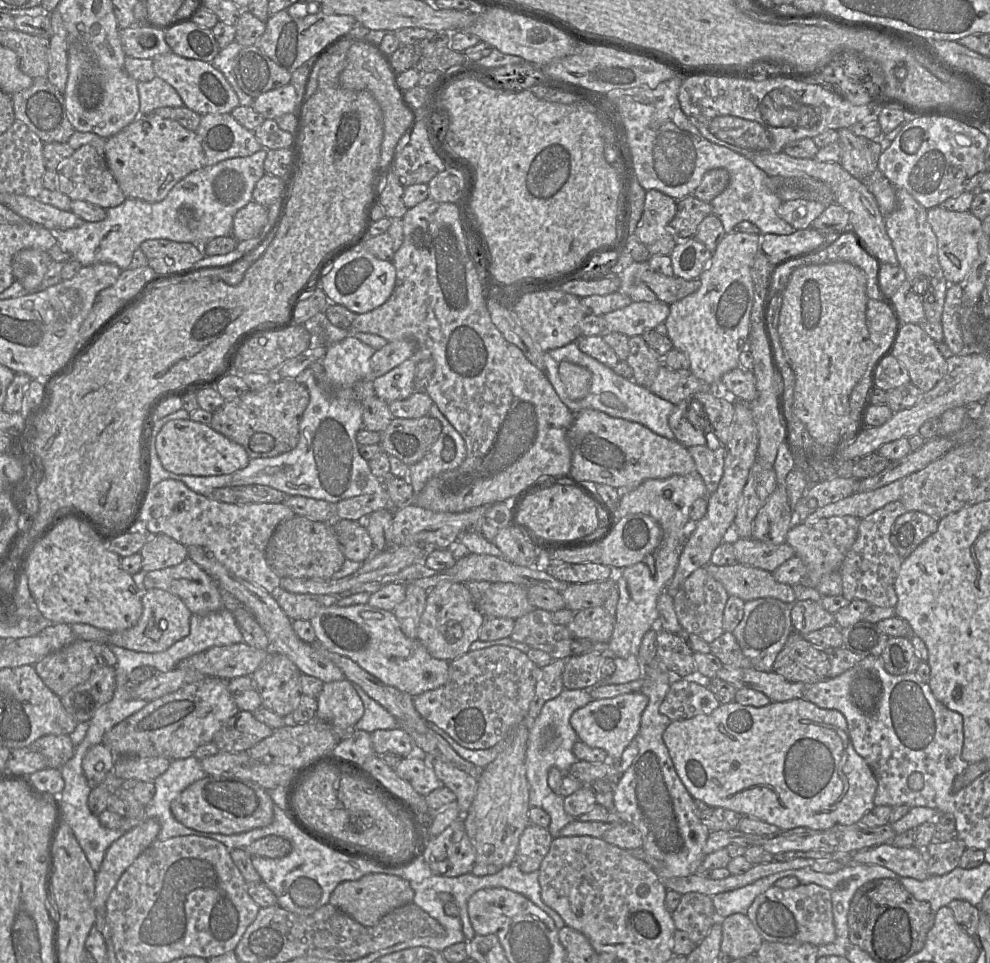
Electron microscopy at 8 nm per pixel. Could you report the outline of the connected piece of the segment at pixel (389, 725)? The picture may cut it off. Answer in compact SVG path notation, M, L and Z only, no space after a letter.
M359 685L353 686L364 705L364 714L352 729L372 733L375 730L398 728L396 719L378 702L373 700Z

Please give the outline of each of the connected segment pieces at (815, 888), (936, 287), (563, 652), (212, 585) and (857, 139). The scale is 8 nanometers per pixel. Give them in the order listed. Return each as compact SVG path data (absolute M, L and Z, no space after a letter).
M799 884L790 889L772 886L754 899L746 916L763 941L783 944L809 943L819 947L832 943L836 936L830 892L817 884Z
M896 188L896 197L897 197L897 207L895 208L895 210L893 212L891 212L889 215L887 215L884 219L885 221L885 227L886 227L886 231L887 231L887 234L889 235L890 239L891 239L891 242L892 242L892 245L893 245L893 248L895 250L895 253L896 253L896 256L897 256L897 259L898 259L898 263L900 265L900 267L903 268L903 270L905 271L906 273L906 280L908 280L910 283L913 284L916 284L916 282L918 280L924 280L922 282L919 282L917 283L916 285L916 288L918 289L917 290L917 293L923 298L923 304L924 304L924 311L925 311L925 316L926 316L926 319L929 321L929 322L933 322L933 323L938 323L940 322L941 323L941 320L942 320L942 313L943 313L943 307L944 307L944 302L945 302L945 296L946 296L946 290L947 290L947 287L950 285L950 284L955 284L955 283L948 283L947 280L945 279L944 277L944 274L943 274L943 270L939 264L939 260L938 260L938 245L937 245L937 238L936 238L936 235L934 234L928 220L927 220L927 209L924 208L922 205L920 205L913 197L911 194L909 194L906 190L902 189L902 188Z
M534 608L516 618L510 638L546 652L553 660L593 651L594 642L576 637L567 625L554 623L552 613Z
M189 557L176 566L147 572L143 582L147 590L161 589L178 596L192 614L204 616L224 608L218 584Z
M850 128L838 130L841 147L841 166L858 180L872 175L878 167L882 152L879 143L865 137L855 135Z

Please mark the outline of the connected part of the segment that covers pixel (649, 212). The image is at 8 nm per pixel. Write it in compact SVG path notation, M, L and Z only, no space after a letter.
M646 191L643 213L634 236L645 245L650 255L670 255L676 237L669 223L676 214L677 201L660 191Z

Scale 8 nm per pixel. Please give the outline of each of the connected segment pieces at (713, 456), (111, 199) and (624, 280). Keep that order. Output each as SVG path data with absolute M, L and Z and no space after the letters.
M706 445L691 446L687 448L692 456L697 473L702 477L708 495L716 489L723 475L725 447L711 449Z
M97 138L82 145L55 170L57 190L67 195L71 201L81 200L109 209L120 205L126 199L107 166L104 153L105 140Z
M633 262L617 274L621 284L618 292L627 295L633 302L657 302L655 293L641 281L641 275L649 269L647 262Z

